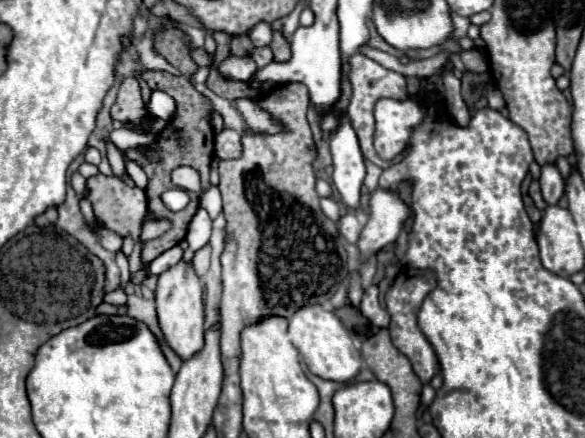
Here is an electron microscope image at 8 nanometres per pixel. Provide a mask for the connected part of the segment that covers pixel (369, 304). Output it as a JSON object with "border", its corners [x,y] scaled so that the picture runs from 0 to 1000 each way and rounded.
{"border":[[[632,651],[626,664],[622,664],[622,678],[619,678],[619,692],[615,692],[615,710],[619,719],[643,747],[656,751],[667,742],[667,719],[663,710],[650,696],[650,683],[646,683],[650,664],[643,651]]]}

